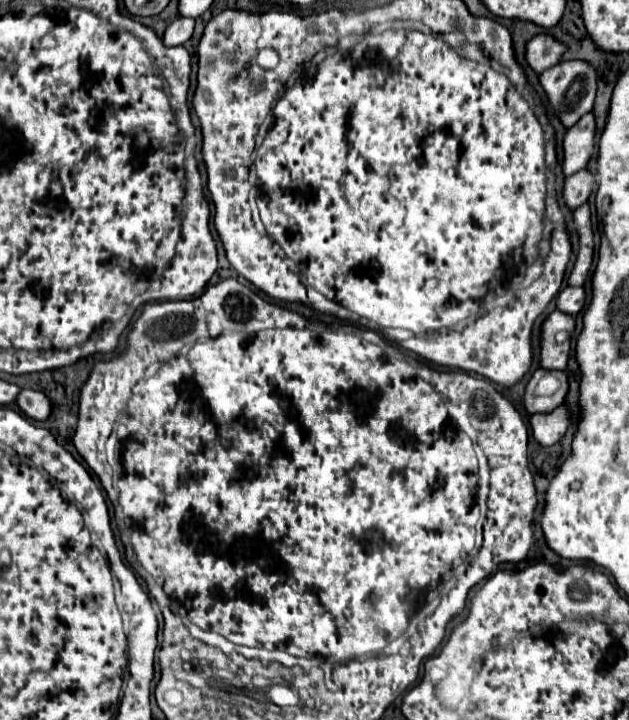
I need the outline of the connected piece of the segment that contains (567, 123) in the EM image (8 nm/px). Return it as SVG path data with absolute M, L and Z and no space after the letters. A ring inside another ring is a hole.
M581 60L561 62L561 64L545 70L539 76L539 84L543 86L543 90L547 94L553 114L559 118L559 122L565 128L571 128L573 124L577 124L577 120L581 116L585 116L587 112L591 112L591 108L593 108L593 100L595 100L595 92L597 92L597 76L595 76L595 70L591 68L591 64L587 64L587 62L581 62Z

